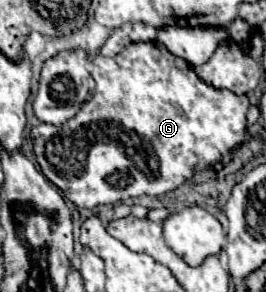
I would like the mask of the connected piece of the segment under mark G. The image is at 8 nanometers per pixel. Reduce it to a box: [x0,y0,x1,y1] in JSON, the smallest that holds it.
[30,41,248,209]

